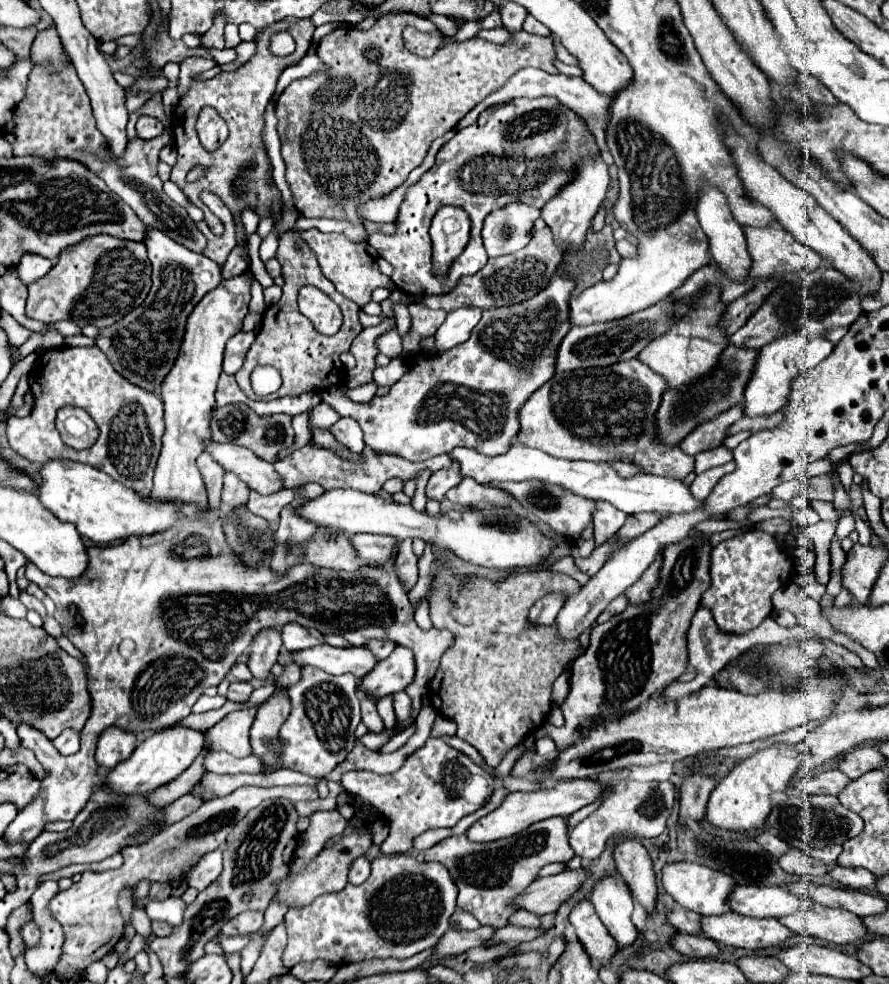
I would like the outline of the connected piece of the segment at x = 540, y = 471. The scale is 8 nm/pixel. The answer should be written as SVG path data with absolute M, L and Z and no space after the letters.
M512 442L508 452L498 456L486 456L478 452L476 448L458 446L452 452L448 452L452 460L460 464L462 476L468 476L480 484L490 482L522 482L522 480L540 480L544 484L560 486L576 496L592 498L592 500L606 500L614 508L626 512L626 514L638 514L638 512L662 512L662 514L674 514L674 512L692 512L702 502L694 500L690 496L688 486L682 480L662 478L654 474L640 474L634 478L620 478L612 468L600 462L582 462L582 460L560 460L552 458L540 450L526 448L518 442Z

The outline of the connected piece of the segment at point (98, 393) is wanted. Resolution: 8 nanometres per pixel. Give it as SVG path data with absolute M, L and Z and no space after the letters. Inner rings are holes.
M62 346L42 352L30 372L30 388L36 398L34 410L26 418L8 418L8 442L20 456L38 464L56 456L80 460L104 470L140 496L152 490L156 456L146 454L146 442L160 442L164 426L162 400L156 392L148 392L120 376L98 346ZM68 404L84 408L98 424L100 436L92 448L74 450L62 442L54 422L56 412Z

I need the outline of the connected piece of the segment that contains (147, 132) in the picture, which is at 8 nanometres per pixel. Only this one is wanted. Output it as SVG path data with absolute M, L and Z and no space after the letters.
M140 116L138 122L136 122L136 132L140 138L148 140L148 138L154 138L154 136L160 136L160 132L164 130L164 124L154 118L154 116Z

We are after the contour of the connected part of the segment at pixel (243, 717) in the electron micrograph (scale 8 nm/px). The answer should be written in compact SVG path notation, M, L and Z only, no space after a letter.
M246 708L226 714L216 726L204 732L206 744L212 750L230 752L236 758L250 756L252 748L248 742L248 732L254 718L256 718L256 708Z

